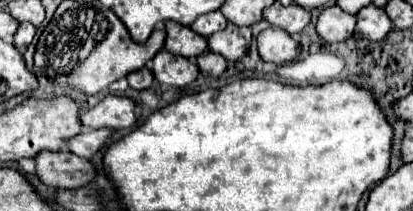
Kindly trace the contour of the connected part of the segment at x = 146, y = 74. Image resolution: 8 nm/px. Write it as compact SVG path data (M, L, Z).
M146 65L146 67L142 67L142 69L134 71L134 73L130 73L126 79L128 79L128 85L130 85L132 89L142 91L142 89L148 89L148 87L152 85L154 75L152 75L152 69Z

